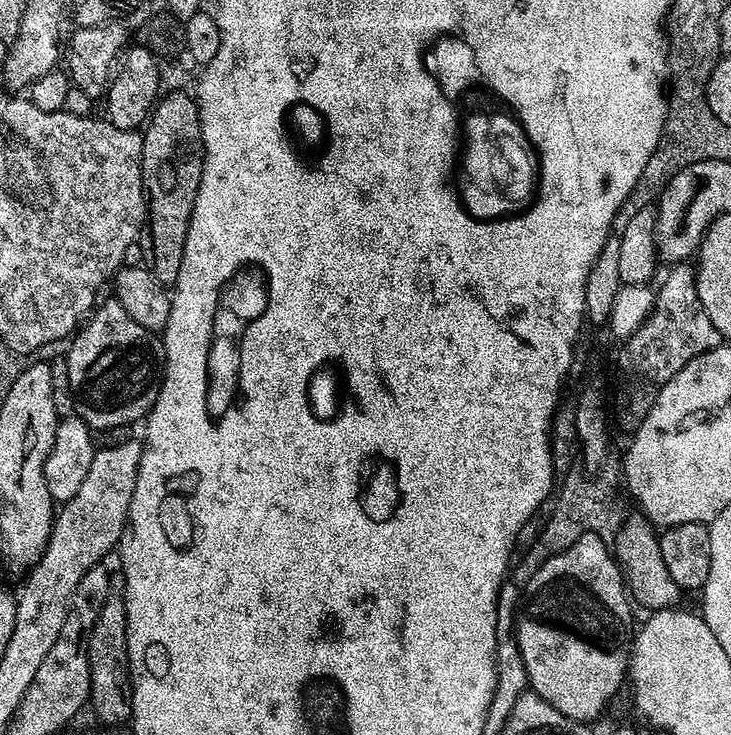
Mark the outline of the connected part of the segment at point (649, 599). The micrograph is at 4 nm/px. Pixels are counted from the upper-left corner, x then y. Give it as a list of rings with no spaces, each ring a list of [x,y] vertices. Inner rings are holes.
[[[635,514],[624,525],[619,525],[614,536],[614,555],[624,574],[624,582],[631,599],[649,610],[670,608],[681,603],[681,588],[670,578],[666,562],[662,560],[660,537],[651,520],[643,514]],[[620,532],[620,533],[619,533]],[[616,540],[616,544],[615,544]]]

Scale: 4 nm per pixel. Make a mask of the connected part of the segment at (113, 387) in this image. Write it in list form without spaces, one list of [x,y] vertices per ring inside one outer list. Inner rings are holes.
[[[108,298],[102,304],[71,337],[72,345],[66,357],[69,386],[76,391],[76,412],[93,430],[120,428],[135,420],[143,421],[154,406],[164,381],[161,337],[138,326],[115,298]]]

